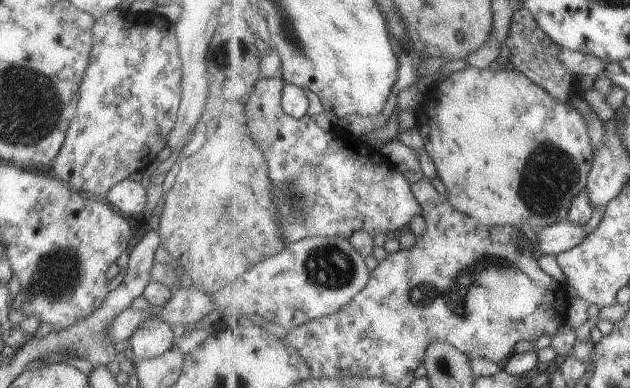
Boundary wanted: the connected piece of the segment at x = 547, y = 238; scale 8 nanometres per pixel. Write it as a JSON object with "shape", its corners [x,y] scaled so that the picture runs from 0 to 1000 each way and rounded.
{"shape":[[[890,570],[856,590],[848,629],[862,657],[884,657],[917,634],[932,608],[925,577],[913,582],[906,572]]]}

